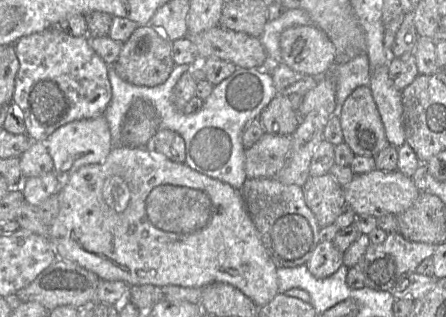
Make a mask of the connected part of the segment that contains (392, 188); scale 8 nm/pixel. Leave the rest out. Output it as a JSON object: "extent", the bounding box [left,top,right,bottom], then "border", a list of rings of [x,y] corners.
{"extent":[343,169,420,217],"border":[[[374,169],[368,173],[354,175],[352,181],[343,187],[345,204],[351,206],[356,214],[379,217],[384,214],[399,215],[413,205],[420,190],[411,177],[396,171]]]}

